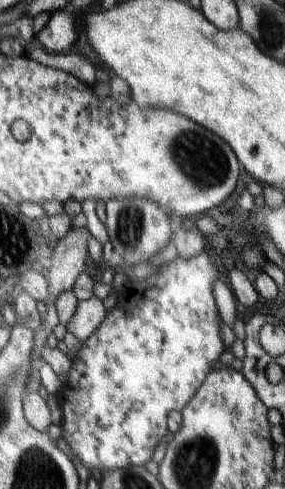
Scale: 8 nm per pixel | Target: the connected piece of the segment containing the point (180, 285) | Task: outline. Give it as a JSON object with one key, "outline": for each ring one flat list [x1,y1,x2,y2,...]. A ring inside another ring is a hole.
{"outline":[[202,251,200,255,192,257,192,259,174,259,161,265,156,275,150,275,146,279,138,281,129,280,124,283,120,292,117,293,117,304,110,311,106,310,104,321,100,322,100,327,88,338,82,342,82,347,78,354,78,359,72,362,72,367,67,373,67,380,62,384,60,392,56,393,57,401,62,409,62,418,60,427,62,428,62,438,68,443,68,447,72,449,72,456,82,461,82,465,88,469,98,469,100,473,112,471,112,469,120,469,120,467,145,466,146,463,152,461,152,455,156,445,166,435,168,413,170,411,182,411,190,403,190,399,196,395,198,387,202,385,204,377,213,369,212,365,218,361,222,352,227,350,222,337,220,337,220,318,218,308,213,296,213,285,216,279,220,278,220,273,212,261,212,257,206,251]]}

